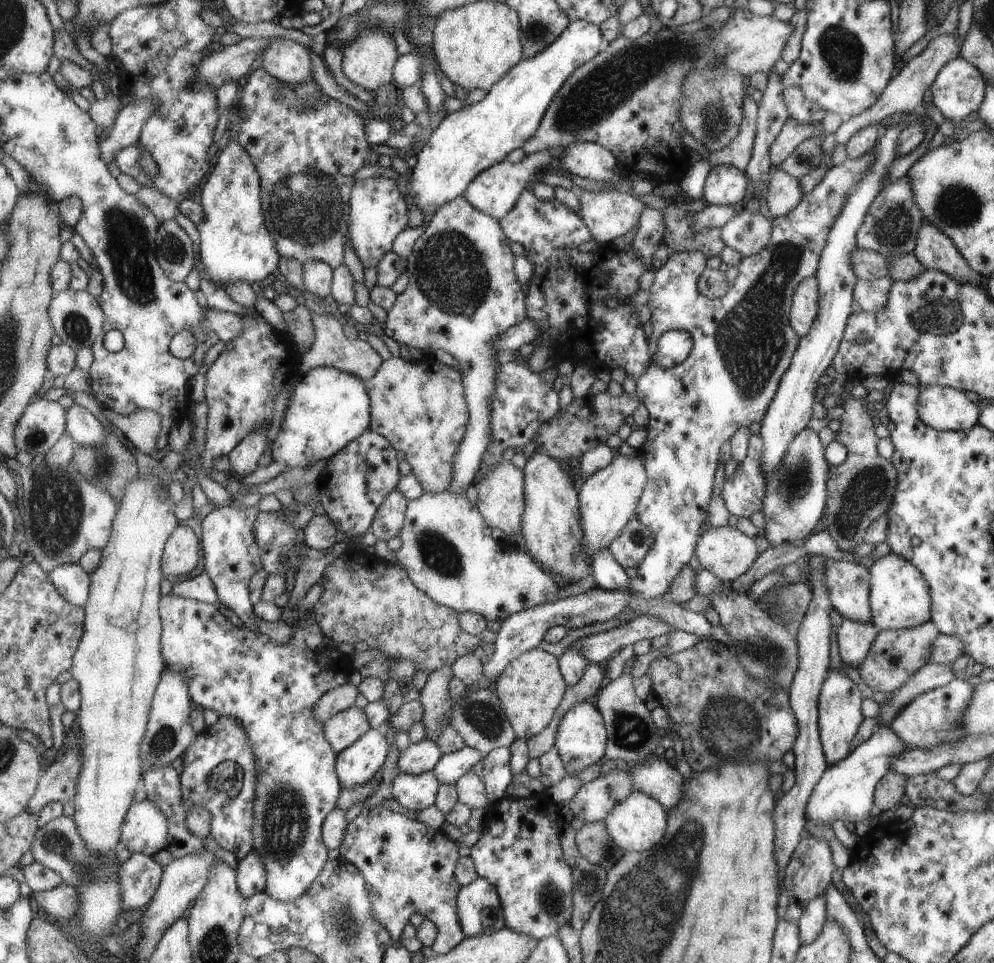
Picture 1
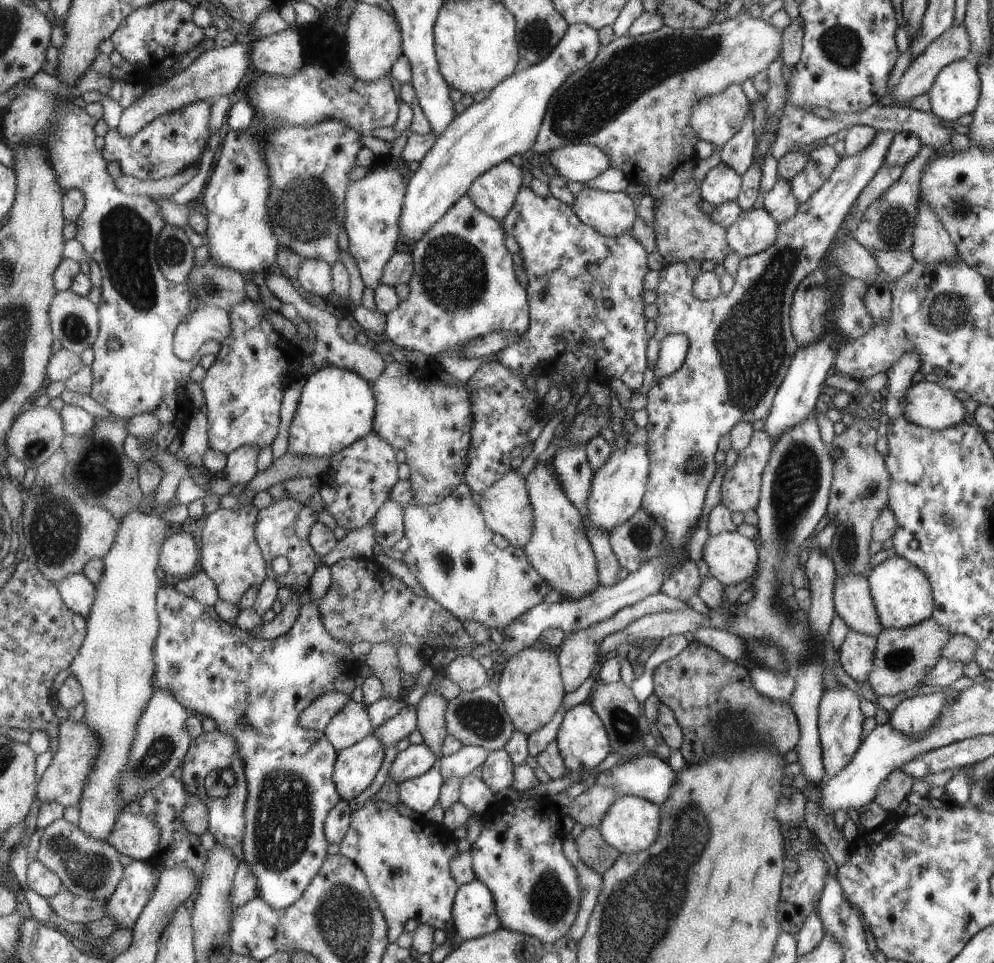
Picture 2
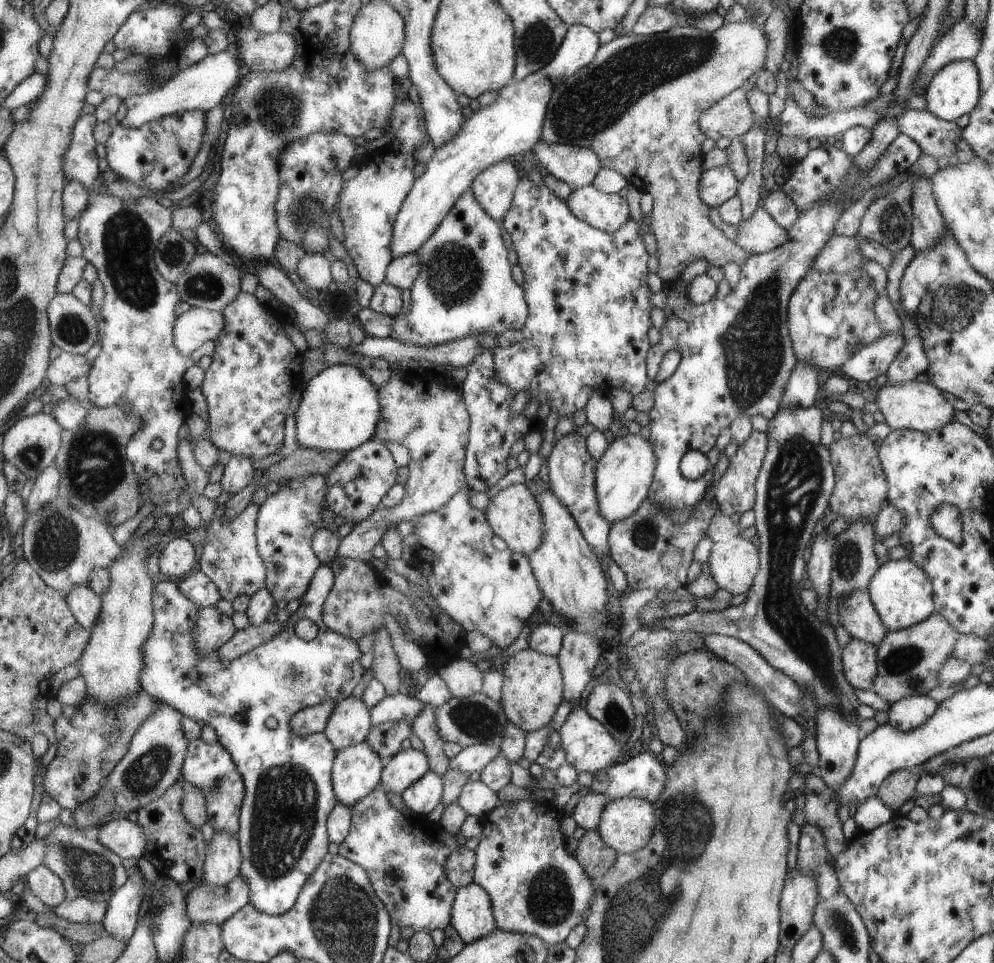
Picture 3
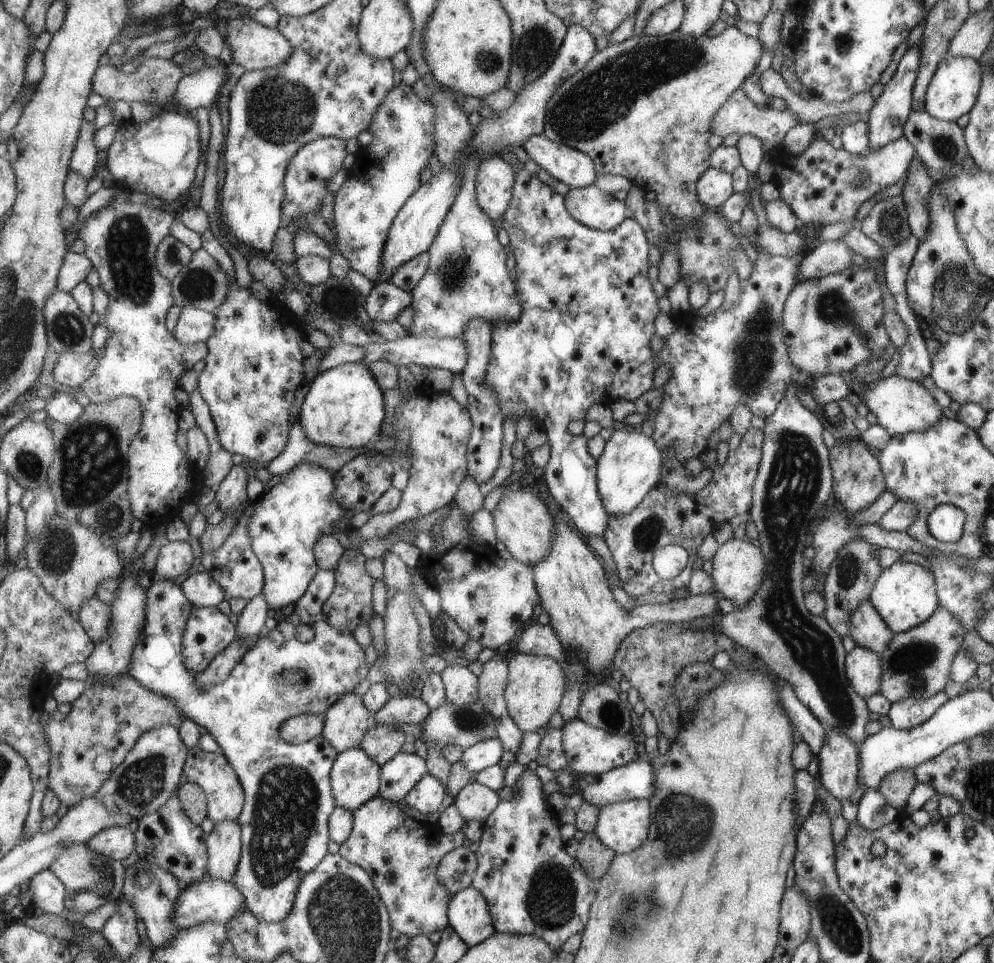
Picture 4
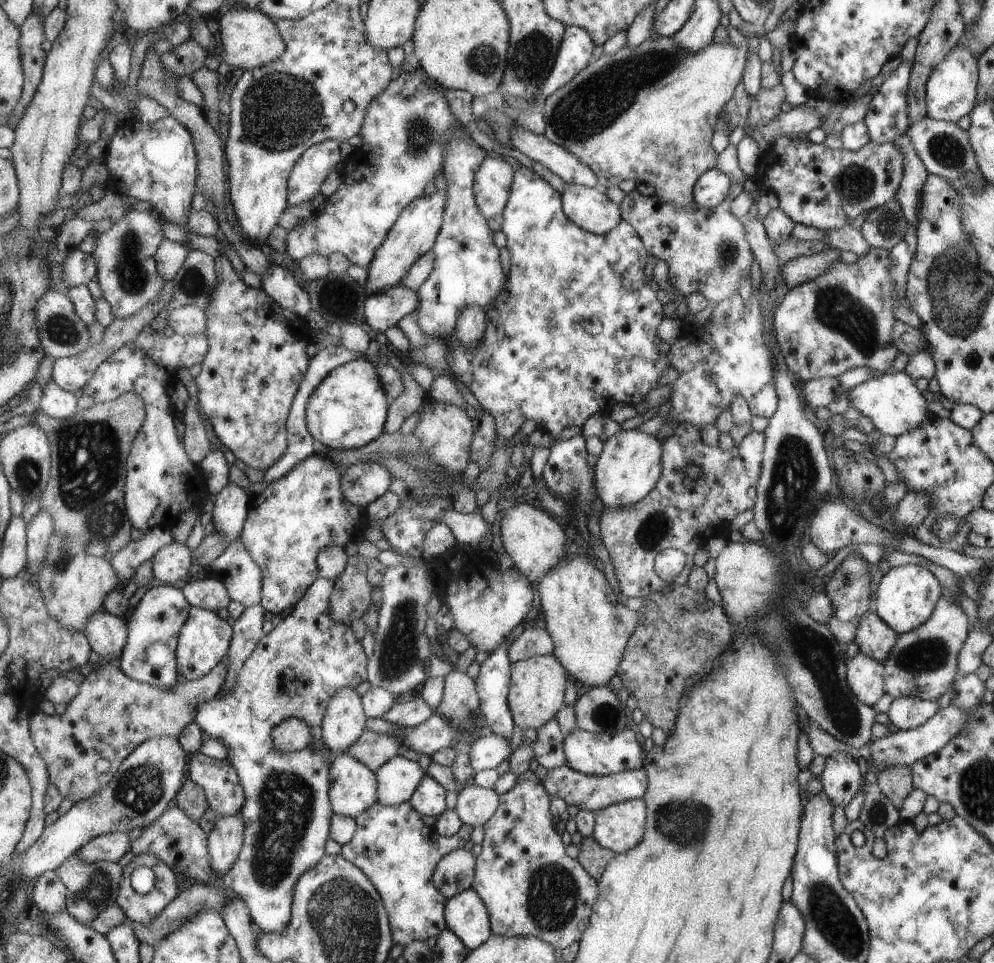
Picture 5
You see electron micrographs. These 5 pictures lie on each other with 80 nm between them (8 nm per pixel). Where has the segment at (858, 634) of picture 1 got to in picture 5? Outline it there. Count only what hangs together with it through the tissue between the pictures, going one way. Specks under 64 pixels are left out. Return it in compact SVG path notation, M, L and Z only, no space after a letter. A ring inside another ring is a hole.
M859 651L853 657L847 658L844 666L847 684L850 685L855 697L866 706L873 706L877 699L884 694L882 664Z

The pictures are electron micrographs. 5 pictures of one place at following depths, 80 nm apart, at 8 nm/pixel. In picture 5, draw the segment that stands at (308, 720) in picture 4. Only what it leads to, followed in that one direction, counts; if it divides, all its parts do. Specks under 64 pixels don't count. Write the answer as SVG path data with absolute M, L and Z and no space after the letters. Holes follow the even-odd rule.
M301 718L283 720L273 732L275 750L279 752L298 752L310 746L313 740L311 726Z

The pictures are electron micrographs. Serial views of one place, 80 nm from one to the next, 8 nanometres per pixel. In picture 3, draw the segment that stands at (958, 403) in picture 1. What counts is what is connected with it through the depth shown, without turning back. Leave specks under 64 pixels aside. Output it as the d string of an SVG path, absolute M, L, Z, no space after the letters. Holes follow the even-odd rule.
M915 380L903 384L884 383L875 396L875 404L885 419L885 424L891 429L907 428L917 432L930 432L943 428L953 421L953 404L943 398L942 393L929 382L919 383Z

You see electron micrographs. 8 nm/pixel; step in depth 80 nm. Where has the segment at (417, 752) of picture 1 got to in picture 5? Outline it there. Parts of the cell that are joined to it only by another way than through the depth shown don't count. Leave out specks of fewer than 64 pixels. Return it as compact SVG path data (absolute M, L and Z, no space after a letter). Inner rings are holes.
M395 756L376 772L379 780L378 801L387 805L409 803L427 775L417 761L401 756Z

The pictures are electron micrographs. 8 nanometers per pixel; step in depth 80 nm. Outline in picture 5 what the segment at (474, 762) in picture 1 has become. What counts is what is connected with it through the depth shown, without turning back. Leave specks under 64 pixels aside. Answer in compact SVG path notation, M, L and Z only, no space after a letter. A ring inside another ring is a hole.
M493 732L478 739L469 750L473 770L479 773L486 769L497 768L501 762L512 756L513 748L509 743L507 738Z

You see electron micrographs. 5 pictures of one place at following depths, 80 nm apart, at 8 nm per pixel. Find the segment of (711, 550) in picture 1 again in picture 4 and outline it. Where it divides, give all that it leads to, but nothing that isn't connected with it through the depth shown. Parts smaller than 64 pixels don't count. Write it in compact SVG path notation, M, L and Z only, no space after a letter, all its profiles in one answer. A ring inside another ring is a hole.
M730 538L719 545L715 552L712 562L712 584L719 594L737 609L742 609L747 603L750 603L751 597L758 590L765 575L766 559L762 555L762 550L757 546L751 546L752 542L743 542L742 539Z

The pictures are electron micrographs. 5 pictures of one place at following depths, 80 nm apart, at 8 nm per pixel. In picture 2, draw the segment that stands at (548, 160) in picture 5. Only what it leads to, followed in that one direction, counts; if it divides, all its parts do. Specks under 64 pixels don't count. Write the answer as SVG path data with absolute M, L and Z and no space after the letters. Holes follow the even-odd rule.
M584 143L563 146L546 155L559 175L583 186L611 166L609 158L597 146Z

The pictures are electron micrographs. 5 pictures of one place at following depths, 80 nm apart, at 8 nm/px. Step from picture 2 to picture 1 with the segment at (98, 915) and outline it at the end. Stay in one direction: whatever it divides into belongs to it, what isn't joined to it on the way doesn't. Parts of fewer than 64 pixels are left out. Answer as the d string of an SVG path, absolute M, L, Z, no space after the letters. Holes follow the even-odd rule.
M63 882L53 890L30 892L33 901L39 903L41 909L61 922L62 919L73 918L79 908L77 889Z

